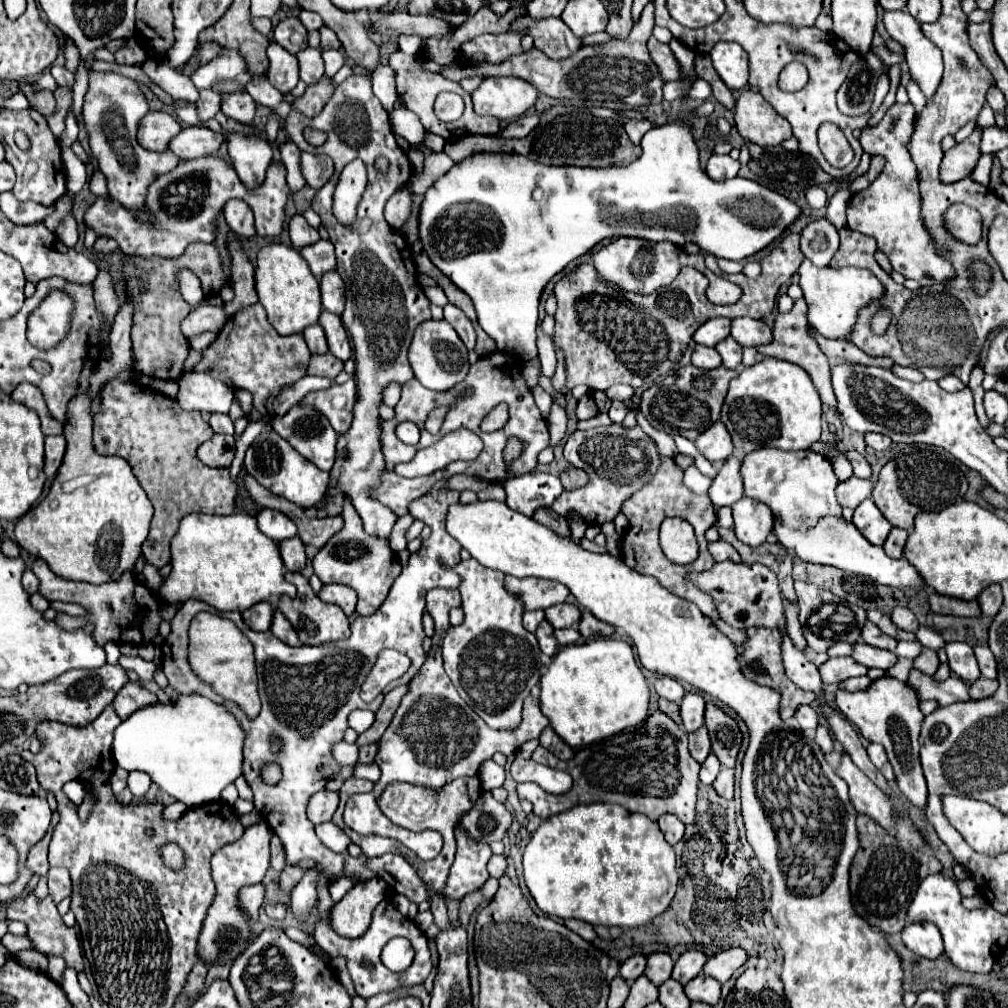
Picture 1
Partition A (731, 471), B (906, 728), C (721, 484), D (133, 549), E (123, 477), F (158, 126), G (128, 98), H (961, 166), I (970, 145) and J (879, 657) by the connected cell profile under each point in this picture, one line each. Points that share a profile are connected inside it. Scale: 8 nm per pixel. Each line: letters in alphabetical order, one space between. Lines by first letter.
A C
B
D E
F
G
H I
J

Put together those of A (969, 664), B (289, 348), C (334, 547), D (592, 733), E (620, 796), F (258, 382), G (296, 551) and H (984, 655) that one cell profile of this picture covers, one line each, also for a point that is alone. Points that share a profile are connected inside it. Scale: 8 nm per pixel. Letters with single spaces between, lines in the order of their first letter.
A
B F
C
D
E
G
H

